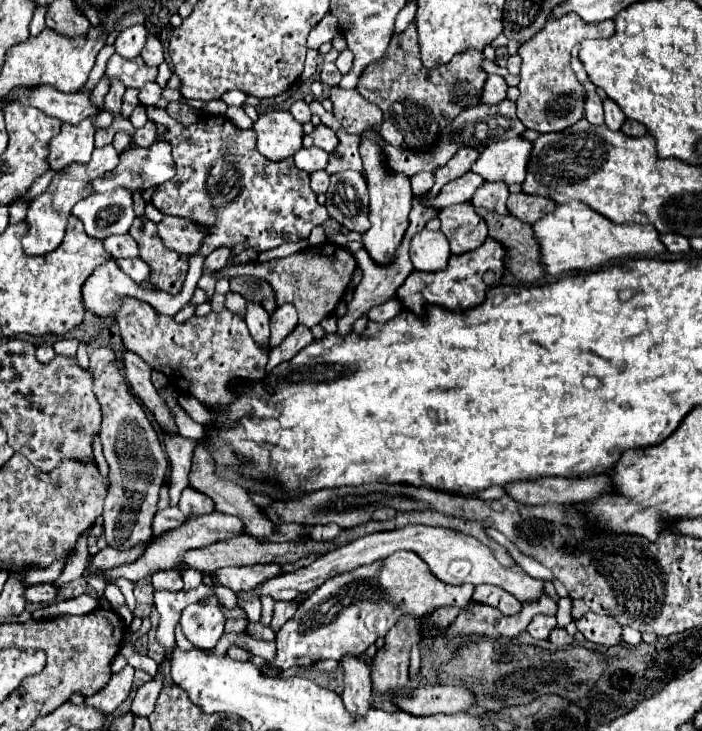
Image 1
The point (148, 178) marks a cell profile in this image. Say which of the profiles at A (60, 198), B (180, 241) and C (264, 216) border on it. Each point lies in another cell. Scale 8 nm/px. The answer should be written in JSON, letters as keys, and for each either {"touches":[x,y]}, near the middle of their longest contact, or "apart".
{"A":{"touches":[104,173]},"B":"apart","C":{"touches":[173,161]}}

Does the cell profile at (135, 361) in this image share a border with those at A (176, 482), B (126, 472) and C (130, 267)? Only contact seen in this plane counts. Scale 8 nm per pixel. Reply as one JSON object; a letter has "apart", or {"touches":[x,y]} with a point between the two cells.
{"A":{"touches":[169,432]},"B":{"touches":[136,395]},"C":"apart"}

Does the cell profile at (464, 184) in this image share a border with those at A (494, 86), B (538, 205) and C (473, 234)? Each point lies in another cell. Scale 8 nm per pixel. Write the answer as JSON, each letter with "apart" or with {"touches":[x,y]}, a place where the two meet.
{"A":"apart","B":"apart","C":{"touches":[455,204]}}

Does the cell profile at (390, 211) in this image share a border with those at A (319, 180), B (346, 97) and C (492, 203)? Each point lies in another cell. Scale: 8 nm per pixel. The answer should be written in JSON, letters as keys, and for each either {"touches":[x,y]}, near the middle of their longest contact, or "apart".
{"A":"apart","B":{"touches":[369,128]},"C":"apart"}

